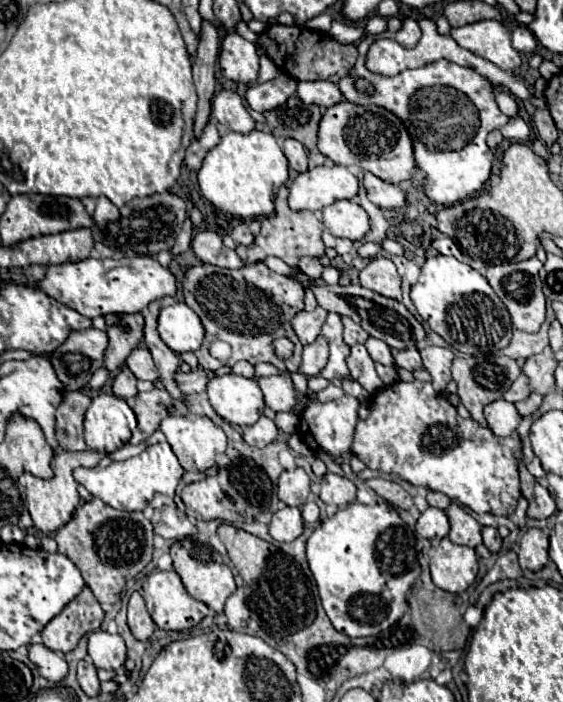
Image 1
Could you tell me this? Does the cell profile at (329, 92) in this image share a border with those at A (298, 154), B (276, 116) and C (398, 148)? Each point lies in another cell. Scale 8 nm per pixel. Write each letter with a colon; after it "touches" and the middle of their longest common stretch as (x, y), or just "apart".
A: apart
B: touches (308, 102)
C: touches (334, 103)

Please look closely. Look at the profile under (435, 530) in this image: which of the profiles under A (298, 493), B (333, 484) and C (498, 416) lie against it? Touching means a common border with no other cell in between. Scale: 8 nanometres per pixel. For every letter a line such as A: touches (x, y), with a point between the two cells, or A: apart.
A: apart
B: apart
C: apart

